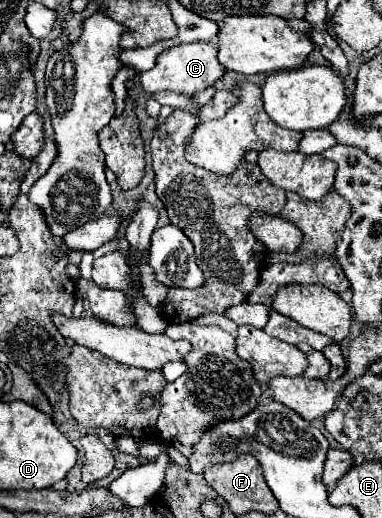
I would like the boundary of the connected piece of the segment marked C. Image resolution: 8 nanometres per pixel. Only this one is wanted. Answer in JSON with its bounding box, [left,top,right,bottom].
[140,42,226,94]

